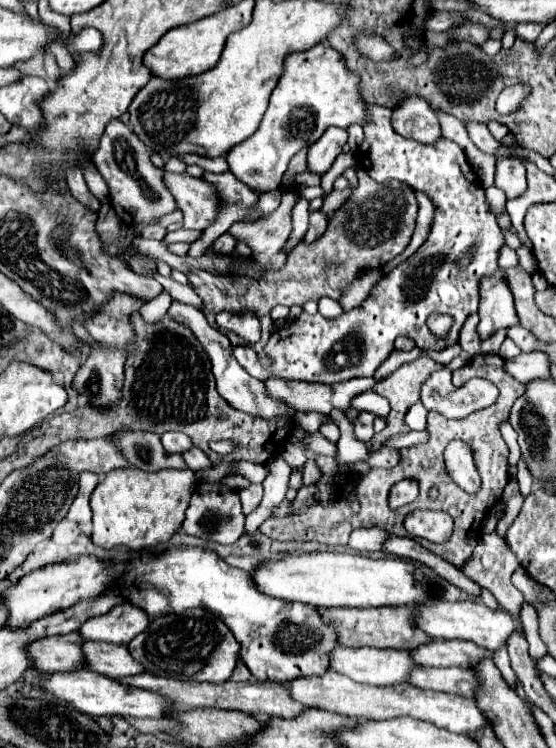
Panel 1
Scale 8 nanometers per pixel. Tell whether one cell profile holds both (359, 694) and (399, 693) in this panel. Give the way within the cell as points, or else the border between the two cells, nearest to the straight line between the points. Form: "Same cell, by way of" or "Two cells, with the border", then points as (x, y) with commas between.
Same cell, by way of (380, 702)

